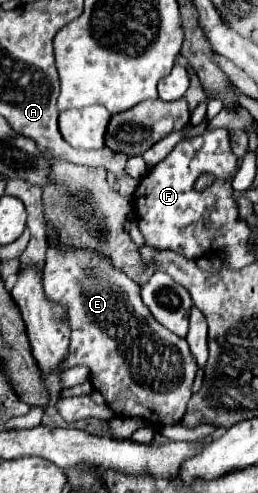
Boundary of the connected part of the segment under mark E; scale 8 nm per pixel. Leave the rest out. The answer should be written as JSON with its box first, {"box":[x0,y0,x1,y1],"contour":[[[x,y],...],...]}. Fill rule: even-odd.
{"box":[43,226,197,424],"contour":[[[55,226],[47,228],[47,258],[43,268],[43,288],[45,296],[67,308],[67,324],[71,326],[71,342],[61,370],[73,366],[87,366],[91,370],[91,384],[97,392],[103,394],[107,406],[115,416],[123,418],[143,418],[149,424],[177,424],[181,422],[187,402],[193,394],[193,380],[197,374],[195,356],[189,350],[185,338],[179,338],[171,330],[165,330],[149,308],[141,300],[141,286],[131,280],[121,268],[113,266],[111,258],[99,250],[89,248],[71,248],[61,250],[59,230]]]}

